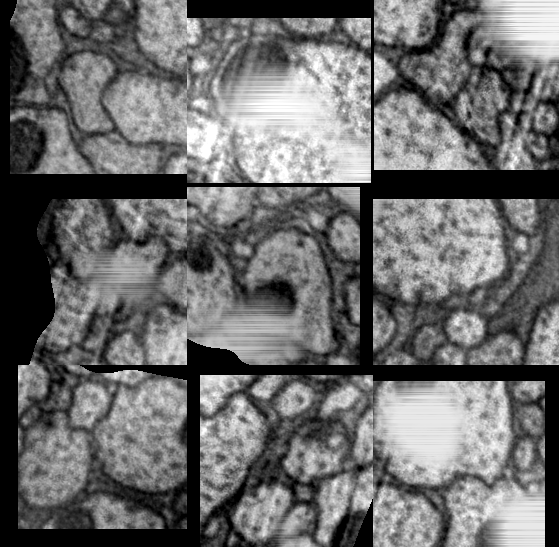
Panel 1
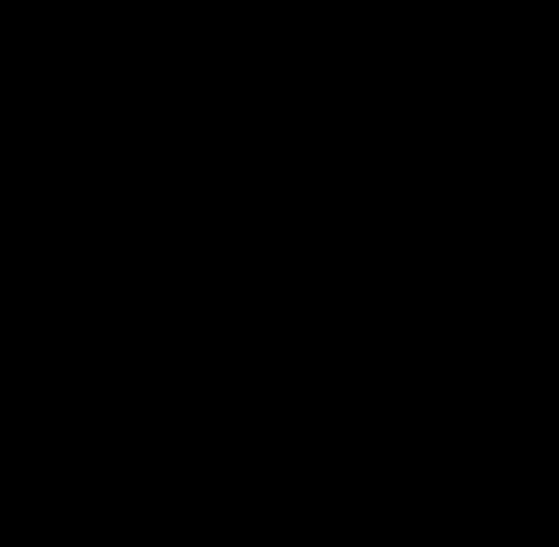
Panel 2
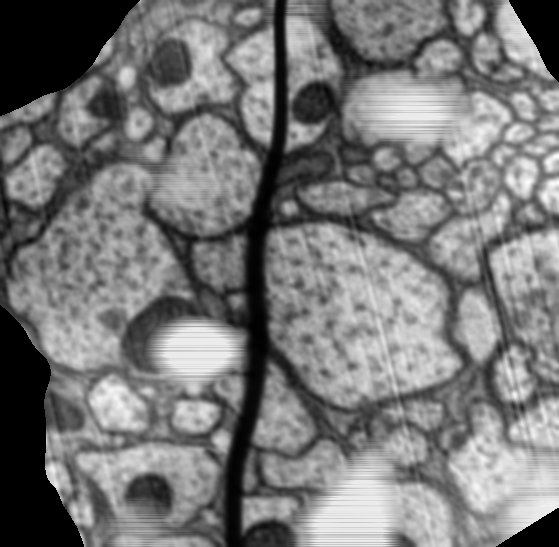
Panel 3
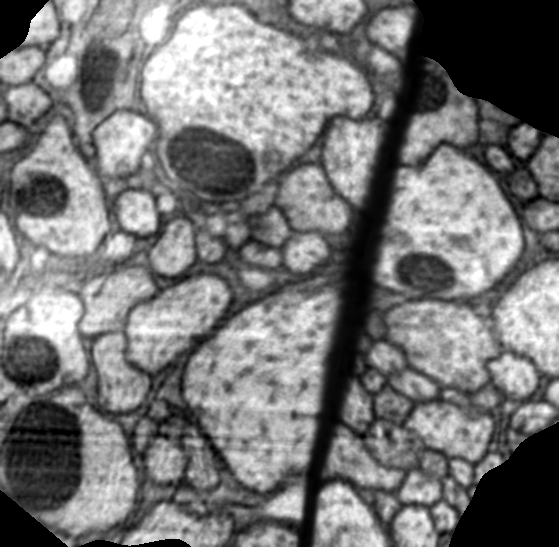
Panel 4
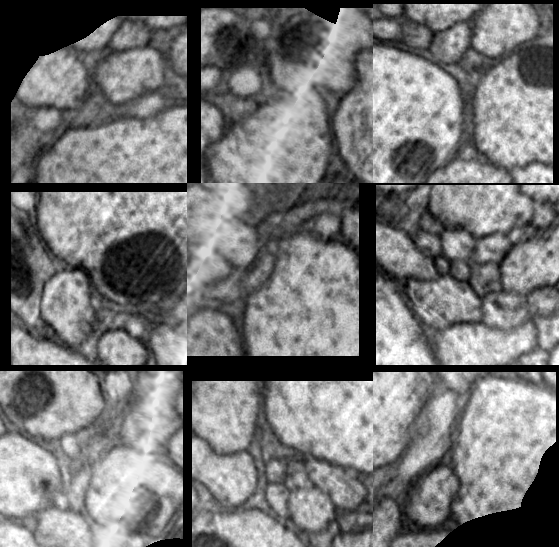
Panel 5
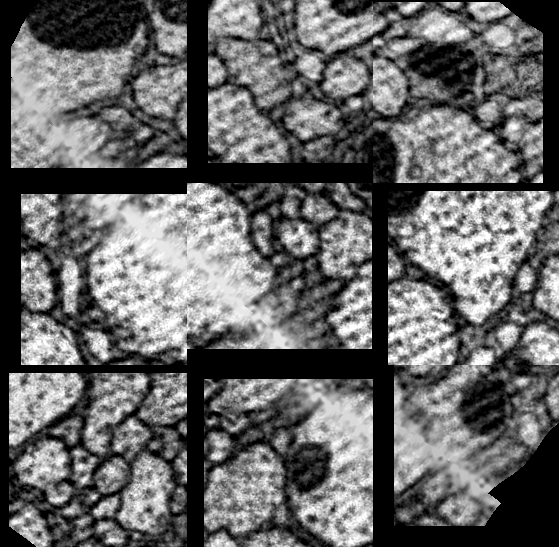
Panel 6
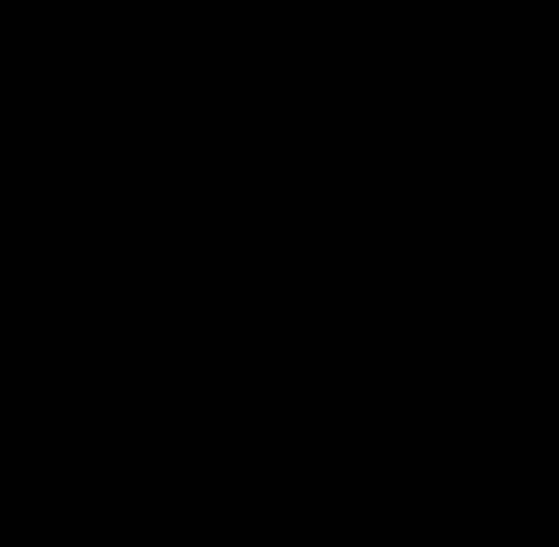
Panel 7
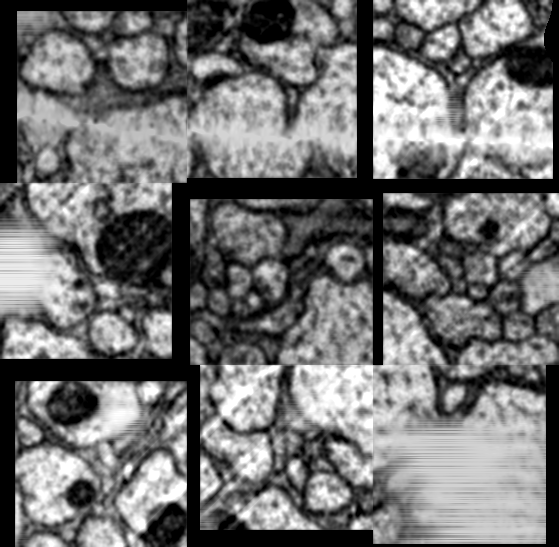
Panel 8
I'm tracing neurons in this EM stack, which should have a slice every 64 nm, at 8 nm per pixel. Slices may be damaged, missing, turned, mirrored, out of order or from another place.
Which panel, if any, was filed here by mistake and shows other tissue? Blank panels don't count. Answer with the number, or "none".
none

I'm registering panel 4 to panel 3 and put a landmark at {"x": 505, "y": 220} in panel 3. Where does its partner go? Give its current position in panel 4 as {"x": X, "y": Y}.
{"x": 374, "y": 484}

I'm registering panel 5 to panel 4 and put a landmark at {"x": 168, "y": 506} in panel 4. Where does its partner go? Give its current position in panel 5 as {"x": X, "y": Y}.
{"x": 342, "y": 538}

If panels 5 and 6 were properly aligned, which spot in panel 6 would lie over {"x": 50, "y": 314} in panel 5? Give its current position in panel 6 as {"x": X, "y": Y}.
{"x": 380, "y": 65}

